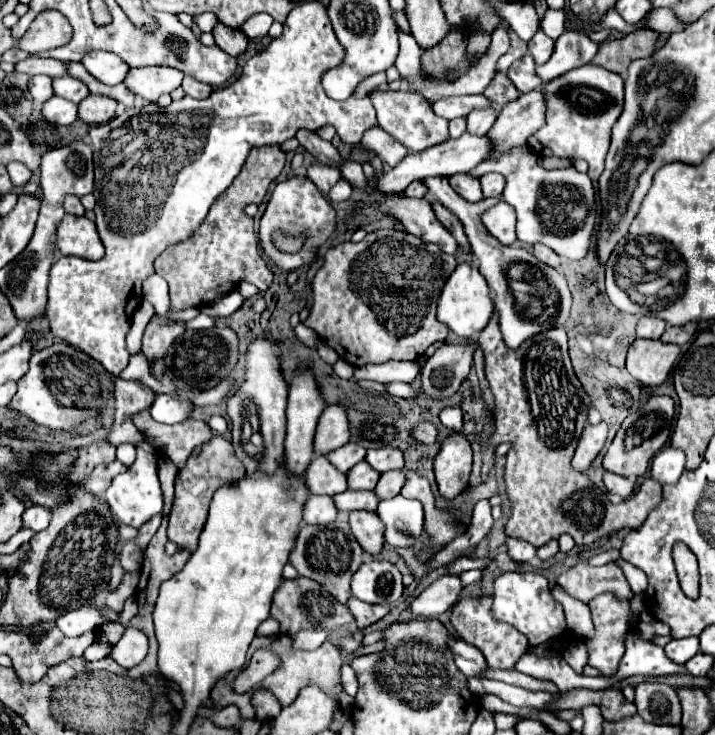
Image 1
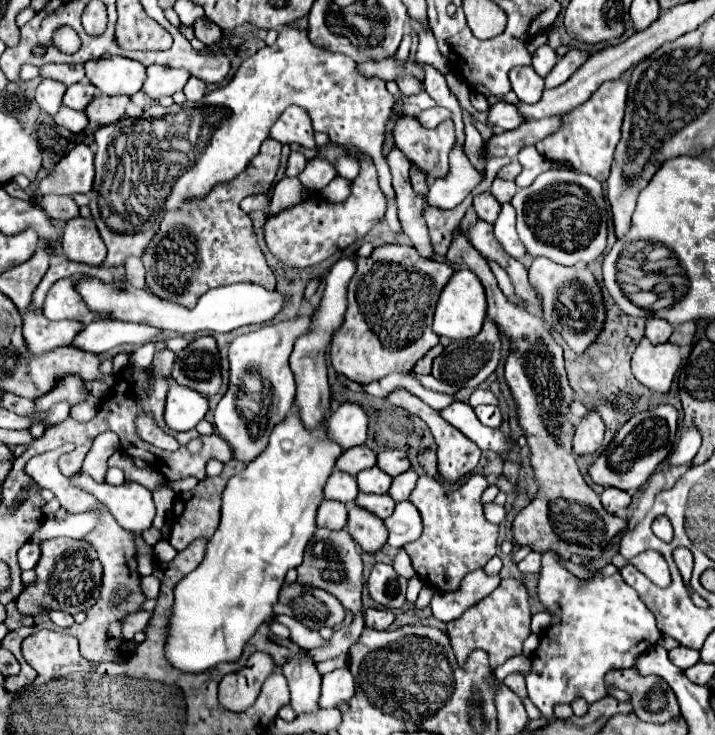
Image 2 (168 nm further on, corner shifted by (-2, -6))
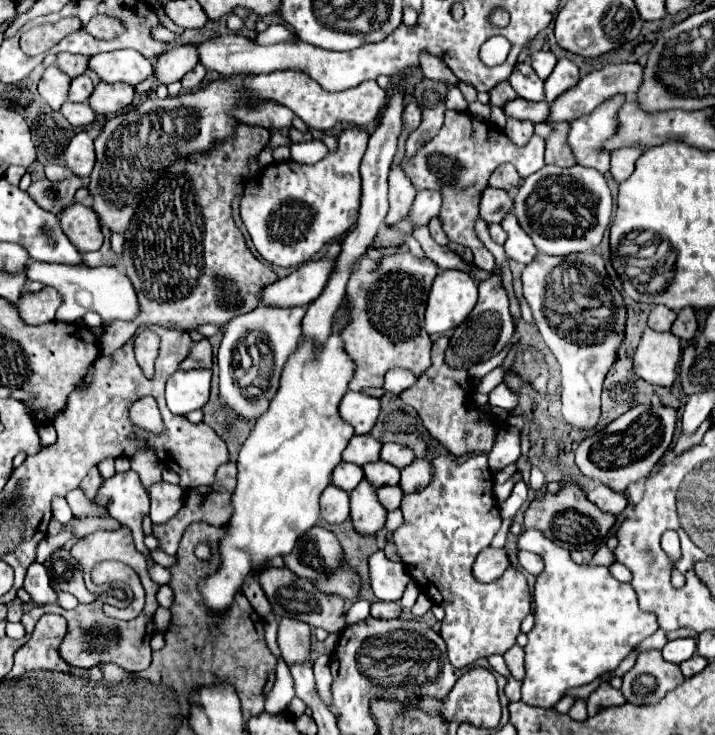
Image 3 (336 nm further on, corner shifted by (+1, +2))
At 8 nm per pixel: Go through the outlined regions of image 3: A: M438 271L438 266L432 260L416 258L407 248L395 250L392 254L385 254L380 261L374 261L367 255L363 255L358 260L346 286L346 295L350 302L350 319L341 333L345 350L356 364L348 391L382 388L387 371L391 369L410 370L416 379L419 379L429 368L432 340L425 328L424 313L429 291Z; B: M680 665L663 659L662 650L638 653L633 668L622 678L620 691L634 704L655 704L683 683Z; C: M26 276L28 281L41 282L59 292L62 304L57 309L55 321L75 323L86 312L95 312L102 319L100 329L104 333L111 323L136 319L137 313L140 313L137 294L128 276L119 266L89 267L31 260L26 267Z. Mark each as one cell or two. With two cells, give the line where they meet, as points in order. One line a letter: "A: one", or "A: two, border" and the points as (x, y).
A: one
B: one
C: one

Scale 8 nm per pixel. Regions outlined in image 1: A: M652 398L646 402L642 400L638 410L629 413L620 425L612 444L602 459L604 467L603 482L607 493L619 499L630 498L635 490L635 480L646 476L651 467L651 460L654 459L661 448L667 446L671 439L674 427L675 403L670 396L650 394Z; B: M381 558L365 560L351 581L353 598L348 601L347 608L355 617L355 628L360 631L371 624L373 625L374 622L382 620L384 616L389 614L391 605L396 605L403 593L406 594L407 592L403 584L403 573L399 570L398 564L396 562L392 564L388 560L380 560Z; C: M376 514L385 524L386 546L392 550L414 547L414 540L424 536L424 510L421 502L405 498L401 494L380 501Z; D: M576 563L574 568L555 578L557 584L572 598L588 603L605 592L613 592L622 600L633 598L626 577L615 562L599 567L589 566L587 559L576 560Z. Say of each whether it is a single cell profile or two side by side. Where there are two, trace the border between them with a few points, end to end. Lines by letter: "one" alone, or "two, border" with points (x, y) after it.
A: two, border (606, 471), (618, 473), (634, 480)
B: two, border (353, 597), (370, 603), (384, 604), (389, 607)
C: one
D: one

